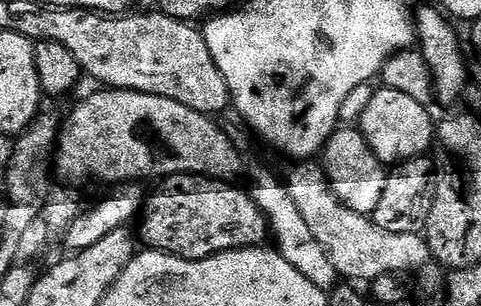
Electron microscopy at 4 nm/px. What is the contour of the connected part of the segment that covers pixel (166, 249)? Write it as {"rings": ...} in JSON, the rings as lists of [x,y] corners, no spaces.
{"rings":[[[175,174],[163,179],[162,184],[157,185],[160,187],[145,197],[144,209],[138,215],[139,241],[147,249],[161,250],[164,254],[173,254],[175,258],[185,258],[191,262],[206,260],[227,250],[264,246],[270,238],[268,218],[262,208],[258,208],[253,195],[232,185],[236,184],[218,178],[203,178],[200,174]]]}

